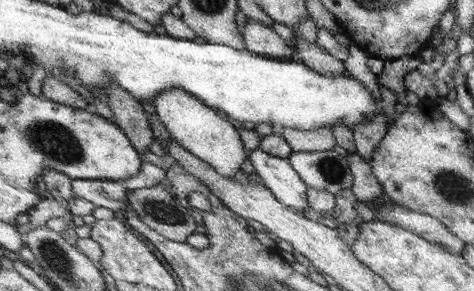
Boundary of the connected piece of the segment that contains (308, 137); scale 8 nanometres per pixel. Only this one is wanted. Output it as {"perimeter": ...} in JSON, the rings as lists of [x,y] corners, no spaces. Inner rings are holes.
{"perimeter":[[[277,128],[286,143],[295,152],[315,152],[333,150],[336,145],[331,128],[315,128],[313,130],[301,131],[293,128]]]}

